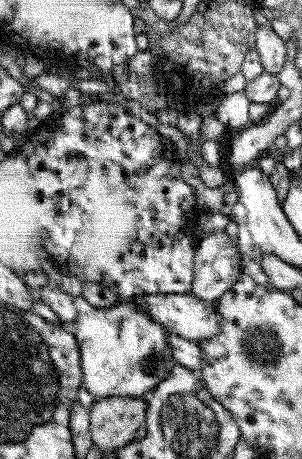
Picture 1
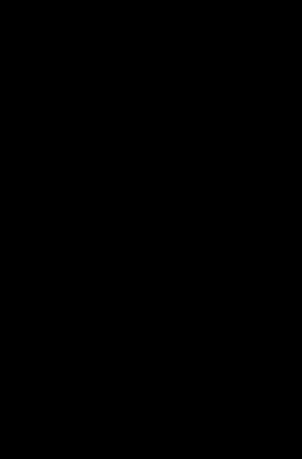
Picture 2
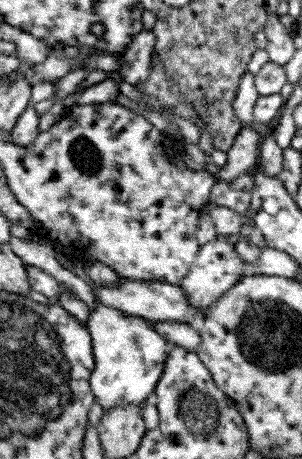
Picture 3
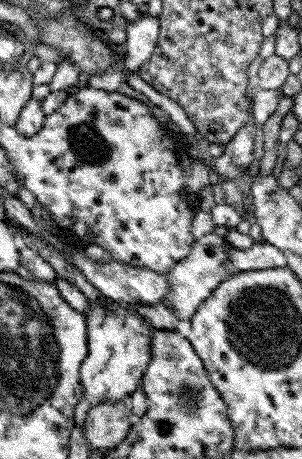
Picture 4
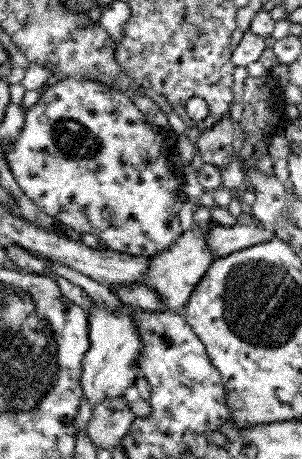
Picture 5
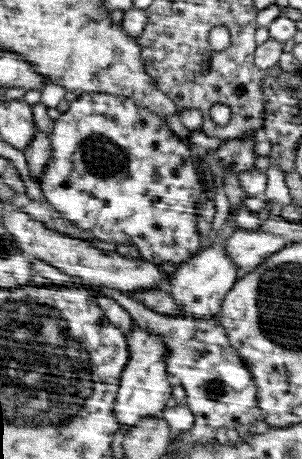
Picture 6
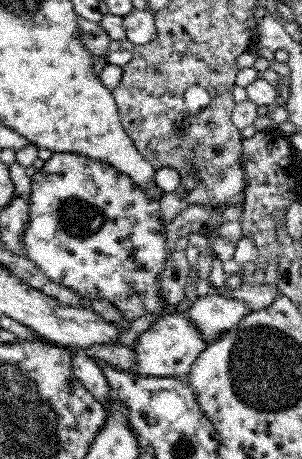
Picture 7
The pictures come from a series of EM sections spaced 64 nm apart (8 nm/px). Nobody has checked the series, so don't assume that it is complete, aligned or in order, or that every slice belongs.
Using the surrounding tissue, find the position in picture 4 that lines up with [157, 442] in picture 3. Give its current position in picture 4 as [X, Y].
[145, 430]

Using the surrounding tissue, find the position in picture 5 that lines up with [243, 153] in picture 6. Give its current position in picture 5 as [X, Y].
[217, 147]

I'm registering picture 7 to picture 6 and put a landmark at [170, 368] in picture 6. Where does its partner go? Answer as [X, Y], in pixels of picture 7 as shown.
[140, 427]

